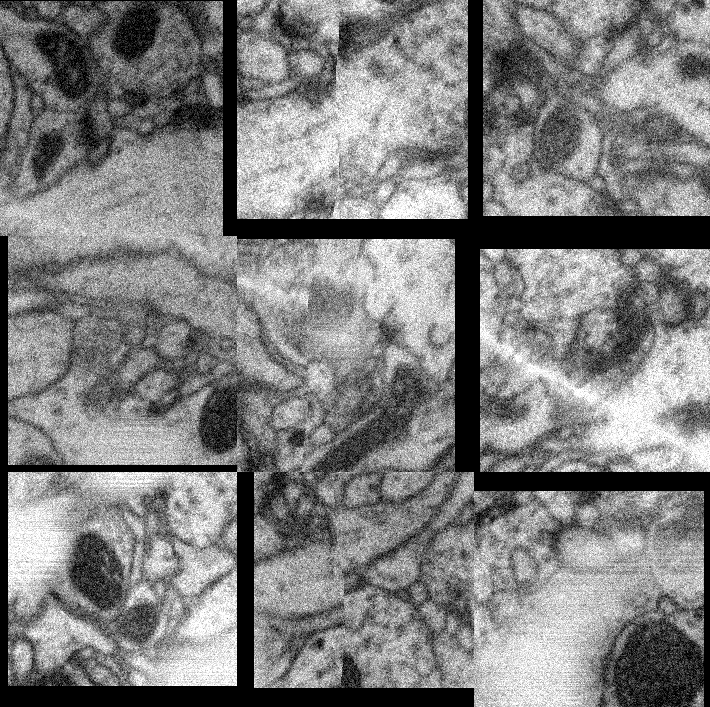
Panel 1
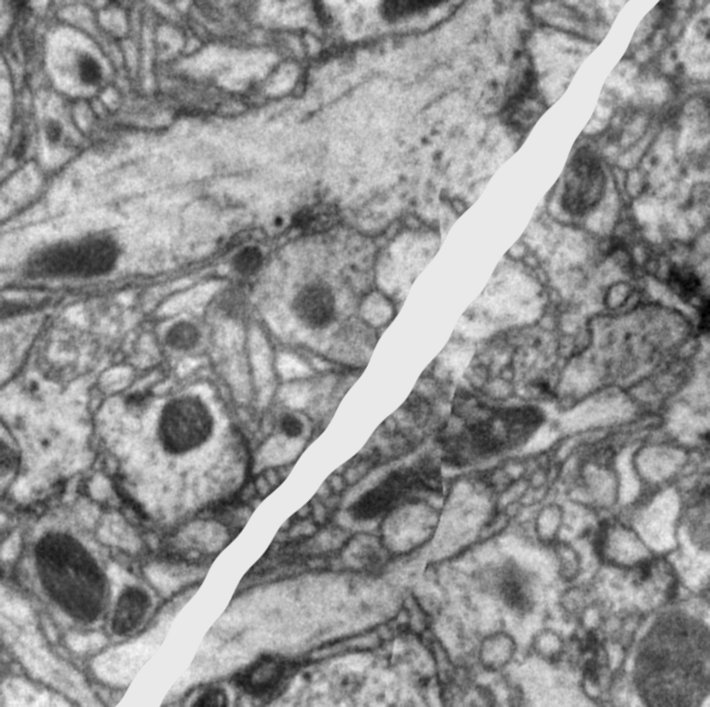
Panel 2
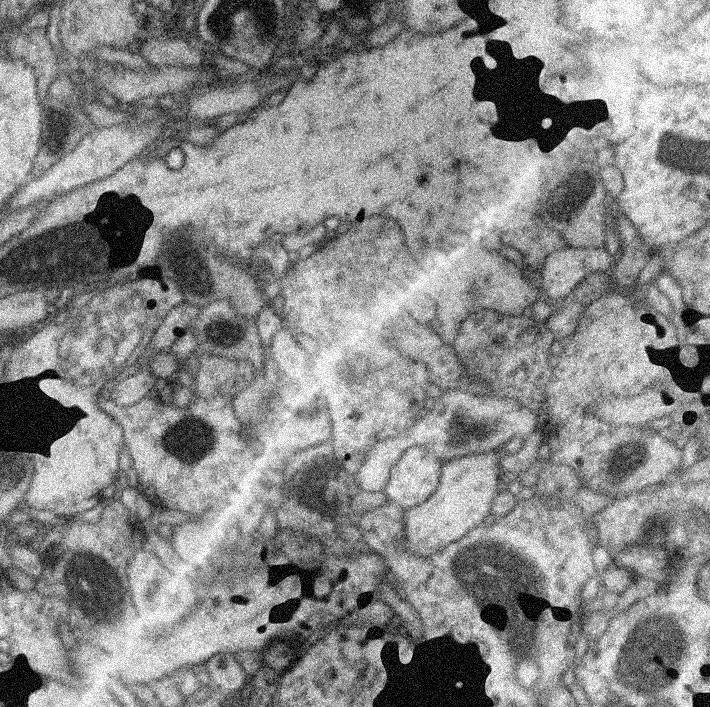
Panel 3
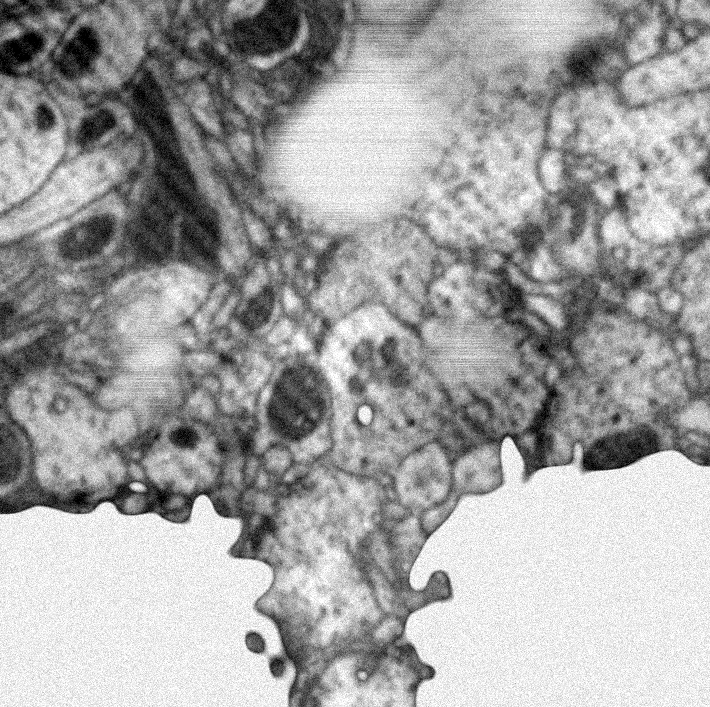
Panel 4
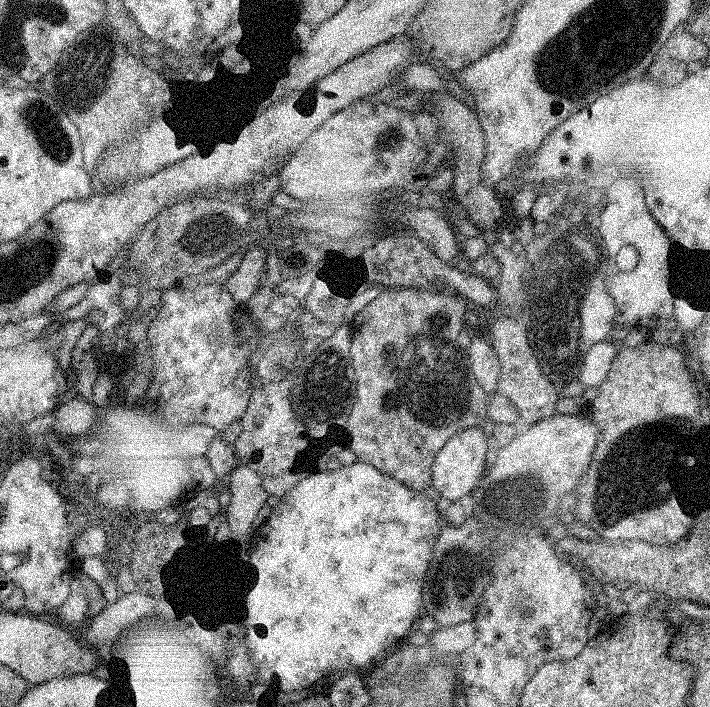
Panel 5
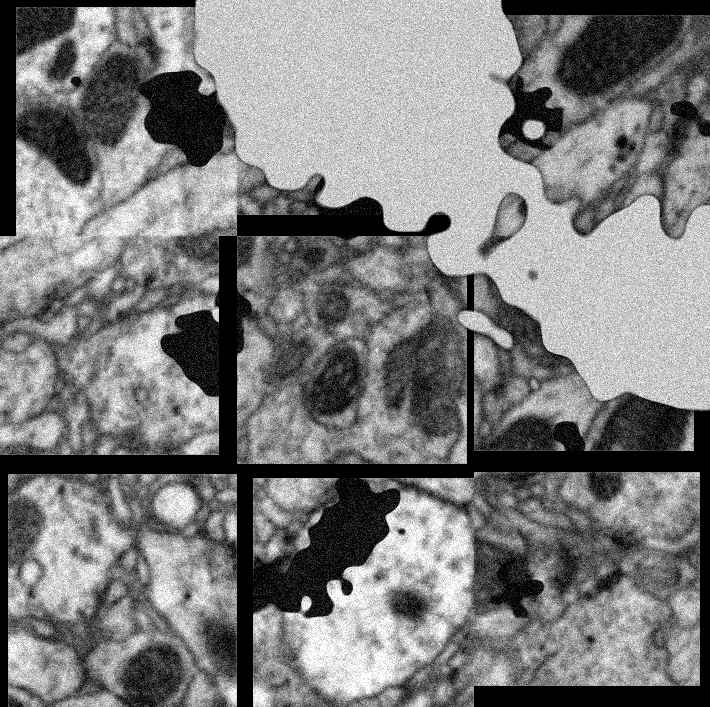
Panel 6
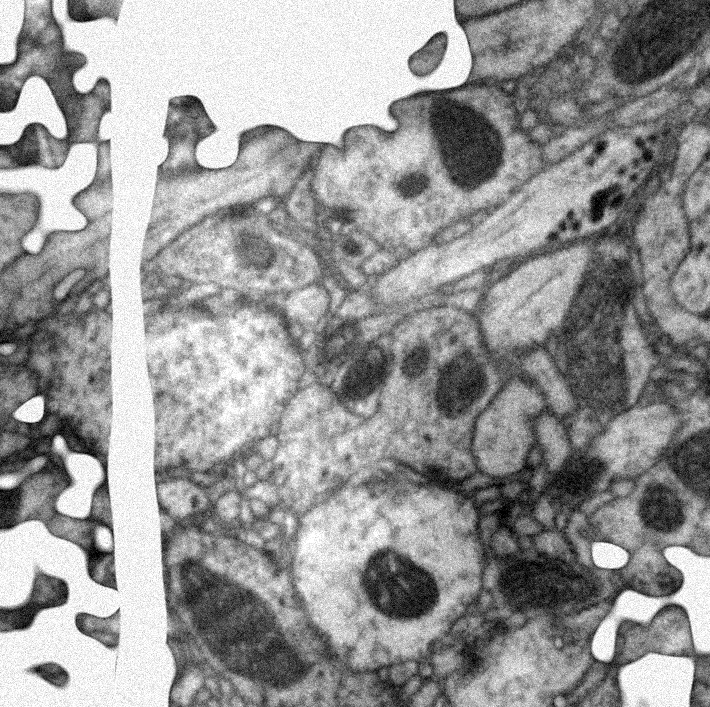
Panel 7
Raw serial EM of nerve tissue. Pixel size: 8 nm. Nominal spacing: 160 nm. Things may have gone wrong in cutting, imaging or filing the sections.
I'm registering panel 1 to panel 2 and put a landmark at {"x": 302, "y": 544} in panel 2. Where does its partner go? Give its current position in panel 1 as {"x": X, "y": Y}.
{"x": 317, "y": 518}

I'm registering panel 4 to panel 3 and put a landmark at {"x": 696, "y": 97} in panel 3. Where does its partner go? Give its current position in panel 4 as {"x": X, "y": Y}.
{"x": 690, "y": 105}

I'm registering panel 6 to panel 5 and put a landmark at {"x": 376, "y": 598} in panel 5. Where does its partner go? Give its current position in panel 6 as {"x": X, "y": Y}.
{"x": 398, "y": 618}

